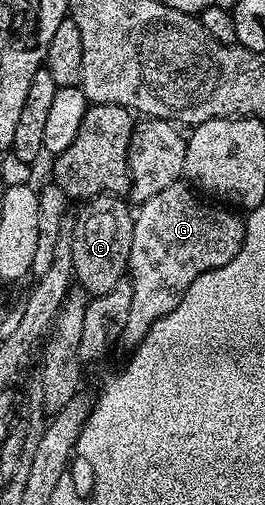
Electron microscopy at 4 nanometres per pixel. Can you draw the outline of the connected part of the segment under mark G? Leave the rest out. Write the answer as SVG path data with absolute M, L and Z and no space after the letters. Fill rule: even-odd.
M174 184L163 188L163 192L155 192L155 196L140 203L133 220L133 239L127 271L131 284L131 312L127 312L127 324L123 335L124 341L127 340L130 344L141 342L145 338L145 333L160 318L174 310L187 292L187 288L200 274L227 264L237 255L239 248L245 242L245 218L237 215L240 213L224 205L214 204L204 197L196 198L192 194L194 191L188 185L185 185L186 187L181 185Z

